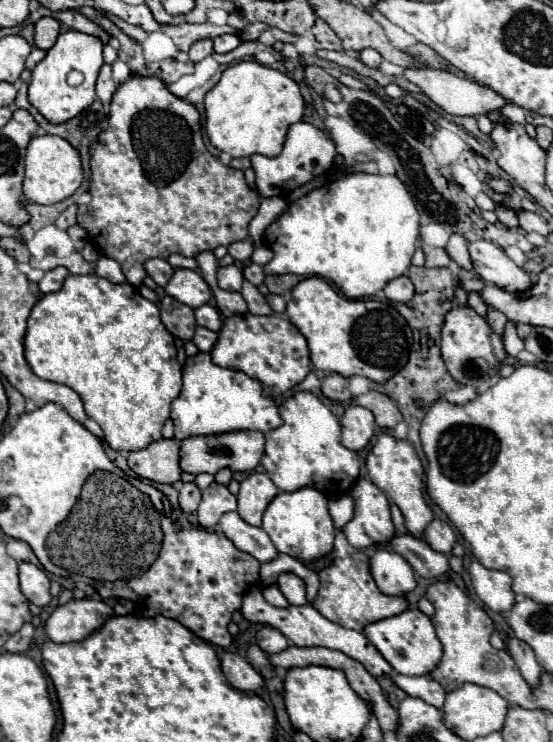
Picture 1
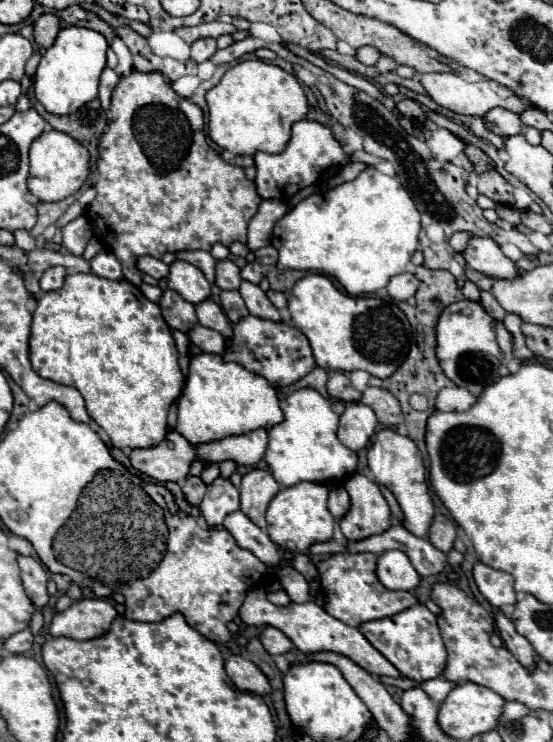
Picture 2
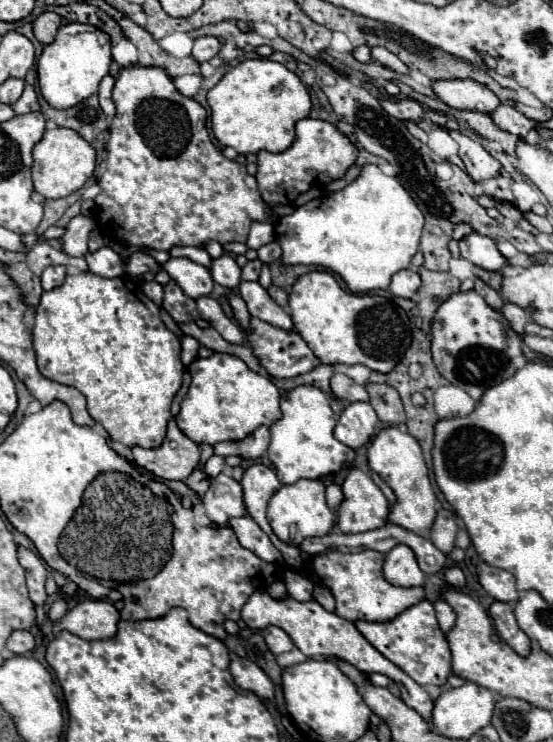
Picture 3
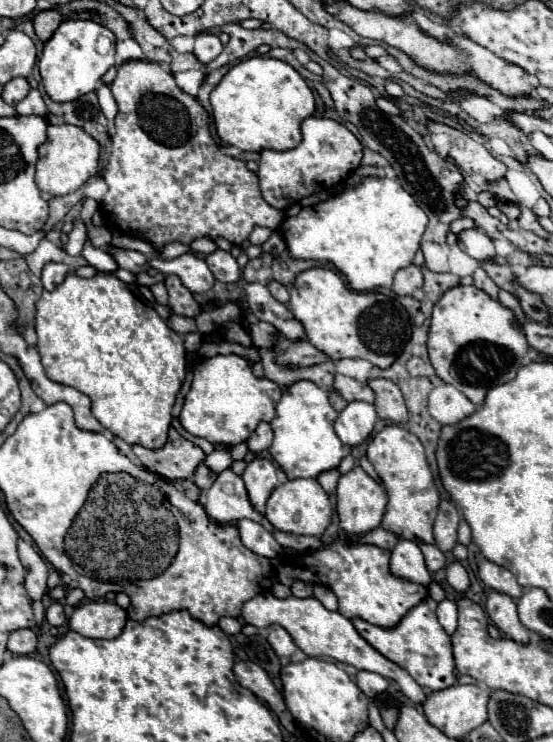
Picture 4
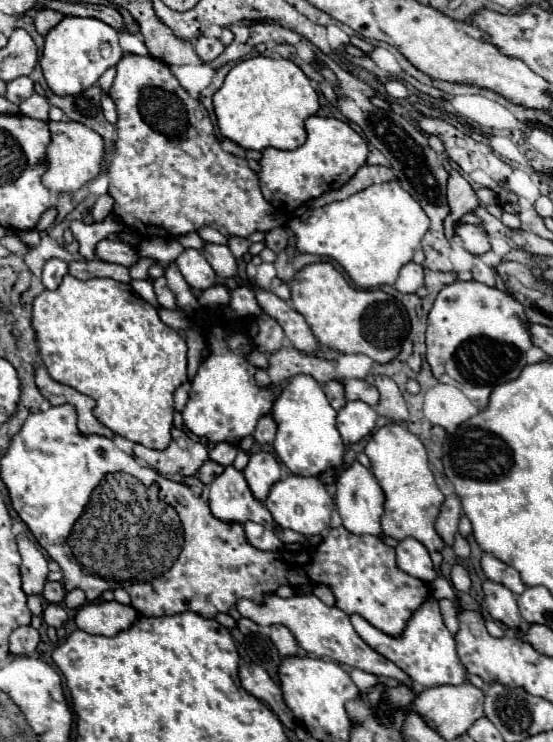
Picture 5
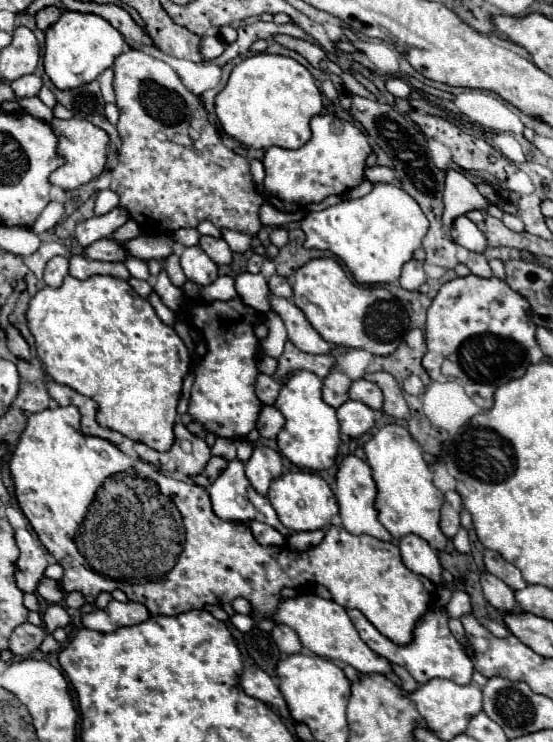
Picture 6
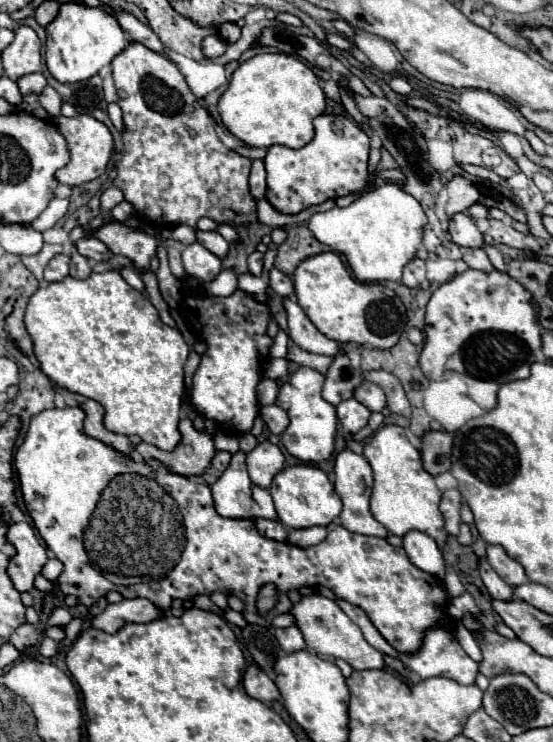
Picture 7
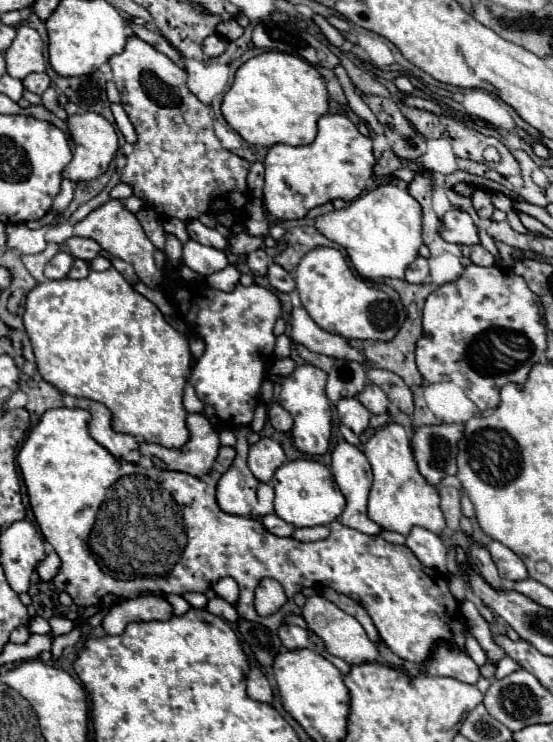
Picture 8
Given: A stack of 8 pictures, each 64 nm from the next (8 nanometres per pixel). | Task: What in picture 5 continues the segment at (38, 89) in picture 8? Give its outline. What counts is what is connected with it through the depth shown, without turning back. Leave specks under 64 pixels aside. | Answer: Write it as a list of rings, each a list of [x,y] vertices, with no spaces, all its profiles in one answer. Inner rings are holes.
[[[20,76],[12,82],[8,82],[8,90],[6,90],[6,98],[14,104],[20,104],[22,100],[30,98],[34,94],[34,80],[28,76]]]

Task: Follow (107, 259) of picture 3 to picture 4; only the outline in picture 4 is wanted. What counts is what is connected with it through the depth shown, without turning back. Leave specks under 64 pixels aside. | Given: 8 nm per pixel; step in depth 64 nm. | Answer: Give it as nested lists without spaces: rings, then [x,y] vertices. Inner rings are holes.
[[[86,238],[86,242],[84,242],[82,256],[84,256],[84,260],[86,260],[90,266],[94,266],[94,268],[100,270],[100,272],[114,272],[114,270],[118,268],[118,264],[114,262],[114,258],[112,258],[110,254],[102,252],[102,248],[92,246],[90,238]]]

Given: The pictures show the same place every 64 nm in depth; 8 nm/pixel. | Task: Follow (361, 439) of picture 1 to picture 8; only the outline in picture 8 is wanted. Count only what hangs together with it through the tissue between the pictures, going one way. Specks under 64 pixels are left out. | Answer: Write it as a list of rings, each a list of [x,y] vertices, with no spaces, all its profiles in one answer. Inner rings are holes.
[[[340,398],[338,404],[336,404],[336,410],[338,410],[338,418],[356,434],[360,436],[368,424],[370,424],[370,418],[372,414],[360,404],[358,398]]]

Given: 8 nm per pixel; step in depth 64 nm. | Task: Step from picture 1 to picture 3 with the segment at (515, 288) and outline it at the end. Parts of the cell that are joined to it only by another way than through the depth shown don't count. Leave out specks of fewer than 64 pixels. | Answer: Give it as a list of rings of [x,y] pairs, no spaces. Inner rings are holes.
[[[472,232],[464,236],[464,244],[468,252],[462,256],[468,258],[472,264],[486,268],[486,270],[502,270],[506,266],[506,258],[498,252],[496,242],[492,238]]]

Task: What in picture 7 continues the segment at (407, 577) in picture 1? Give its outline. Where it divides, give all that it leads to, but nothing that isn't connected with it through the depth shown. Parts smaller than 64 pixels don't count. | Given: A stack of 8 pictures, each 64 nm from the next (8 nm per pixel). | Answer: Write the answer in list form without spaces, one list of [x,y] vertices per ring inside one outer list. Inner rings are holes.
[[[410,530],[404,536],[402,546],[404,546],[408,558],[412,560],[412,564],[416,564],[420,570],[424,570],[428,574],[438,576],[440,580],[444,578],[444,574],[446,574],[444,558],[432,536],[426,536],[424,532],[418,532],[418,530]]]

